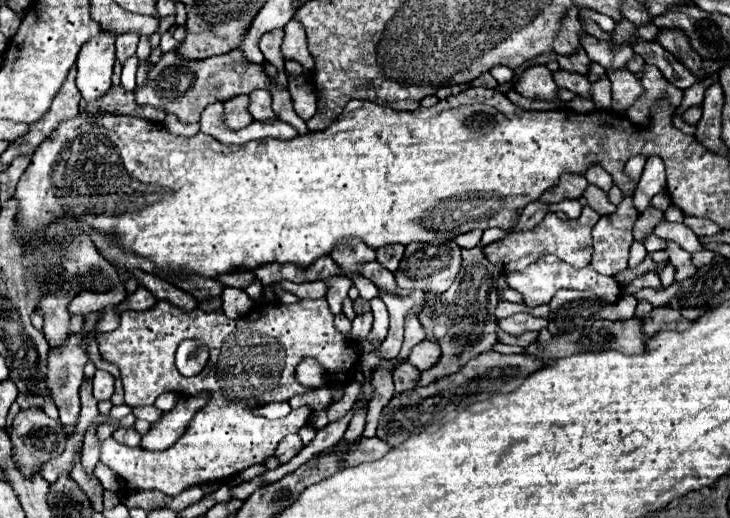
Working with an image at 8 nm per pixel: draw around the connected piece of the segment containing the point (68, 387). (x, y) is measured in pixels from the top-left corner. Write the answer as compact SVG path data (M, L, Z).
M69 336L65 348L51 348L49 352L49 376L47 388L53 396L53 402L59 408L59 422L67 426L73 434L79 418L79 386L83 380L83 366L87 364L85 346L81 344L83 336Z

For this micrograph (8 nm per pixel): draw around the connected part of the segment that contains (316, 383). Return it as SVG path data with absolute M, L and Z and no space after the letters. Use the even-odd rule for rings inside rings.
M305 358L305 360L297 366L295 378L297 378L299 384L303 384L303 386L307 386L307 388L321 388L321 386L327 386L329 374L323 370L323 366L321 366L317 360Z

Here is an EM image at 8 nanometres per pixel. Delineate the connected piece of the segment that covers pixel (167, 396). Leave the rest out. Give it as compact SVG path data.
M165 392L155 400L155 406L161 408L163 412L169 412L175 406L175 402L177 402L177 396L173 392Z

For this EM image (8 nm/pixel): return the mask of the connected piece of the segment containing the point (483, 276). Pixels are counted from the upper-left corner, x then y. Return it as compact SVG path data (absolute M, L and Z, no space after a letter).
M481 246L469 248L469 250L463 248L461 254L463 254L463 264L457 274L457 280L451 284L447 292L427 300L419 314L419 320L427 332L427 338L435 340L441 346L441 358L433 368L421 372L415 388L459 372L471 358L477 358L481 352L491 350L499 342L495 306L499 302L497 280L501 278L501 274L487 260Z

